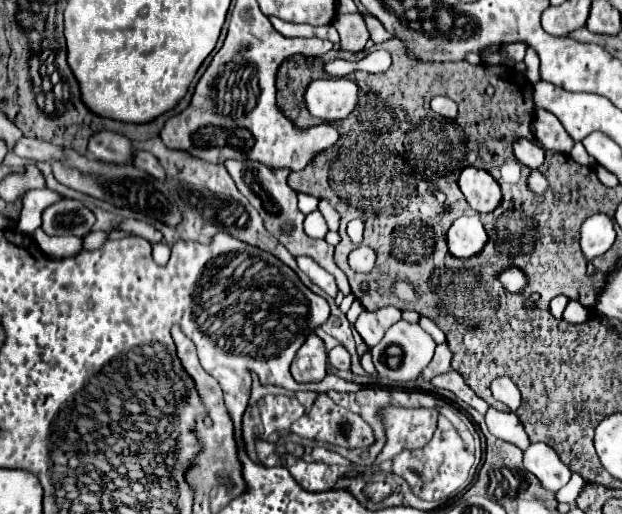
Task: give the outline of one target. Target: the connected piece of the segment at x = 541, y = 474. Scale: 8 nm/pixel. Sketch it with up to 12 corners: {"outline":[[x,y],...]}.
{"outline":[[546,443],[524,451],[524,467],[548,491],[560,491],[572,471]]}

